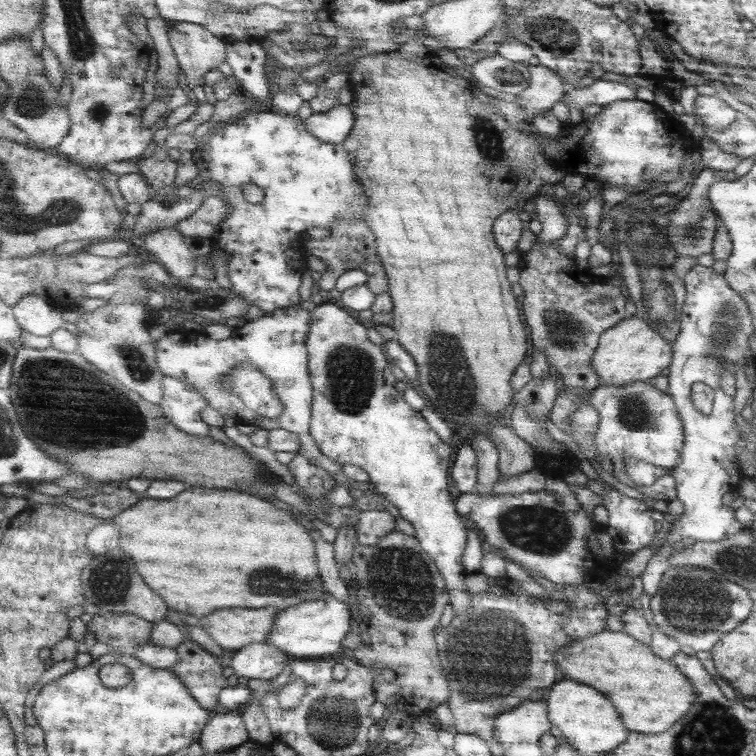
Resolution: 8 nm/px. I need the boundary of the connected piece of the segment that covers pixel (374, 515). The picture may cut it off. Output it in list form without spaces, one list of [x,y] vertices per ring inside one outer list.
[[[369,510],[357,514],[357,534],[359,544],[375,546],[385,536],[397,532],[397,520],[393,514],[385,510]]]

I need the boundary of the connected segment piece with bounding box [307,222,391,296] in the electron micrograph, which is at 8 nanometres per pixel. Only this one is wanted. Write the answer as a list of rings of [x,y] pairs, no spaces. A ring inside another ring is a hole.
[[[343,222],[339,226],[335,226],[335,230],[331,230],[331,236],[325,240],[311,240],[311,244],[307,244],[309,254],[325,260],[329,264],[327,272],[321,276],[321,280],[317,282],[321,288],[321,294],[327,296],[331,290],[335,290],[337,278],[341,274],[345,274],[347,270],[363,270],[369,274],[369,282],[367,286],[375,292],[375,294],[385,294],[389,292],[389,274],[385,270],[385,264],[377,252],[377,234],[373,234],[371,226],[367,222]]]

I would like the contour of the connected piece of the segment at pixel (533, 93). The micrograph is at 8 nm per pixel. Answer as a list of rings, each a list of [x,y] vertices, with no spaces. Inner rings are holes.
[[[529,66],[531,68],[531,86],[517,96],[519,102],[525,106],[529,122],[533,122],[535,116],[541,116],[543,112],[551,110],[557,102],[561,102],[567,96],[567,82],[561,74],[547,66]]]

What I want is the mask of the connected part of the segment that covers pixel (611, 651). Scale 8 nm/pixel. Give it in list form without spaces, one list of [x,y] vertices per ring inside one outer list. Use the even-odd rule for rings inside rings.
[[[601,632],[583,640],[573,640],[569,646],[557,650],[557,666],[567,680],[585,682],[587,686],[597,686],[603,694],[609,694],[609,700],[621,710],[625,726],[631,732],[639,734],[663,734],[679,716],[685,716],[691,708],[693,686],[685,680],[677,668],[657,658],[651,646],[641,644],[625,632]]]

